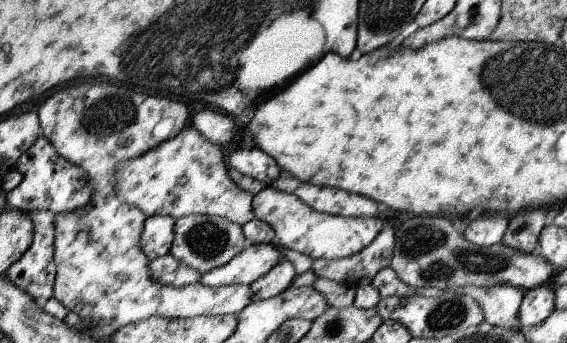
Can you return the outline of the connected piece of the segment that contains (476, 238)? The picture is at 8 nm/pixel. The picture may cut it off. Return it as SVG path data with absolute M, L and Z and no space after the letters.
M485 215L469 223L465 229L465 240L480 247L490 247L503 240L508 223L501 215Z

